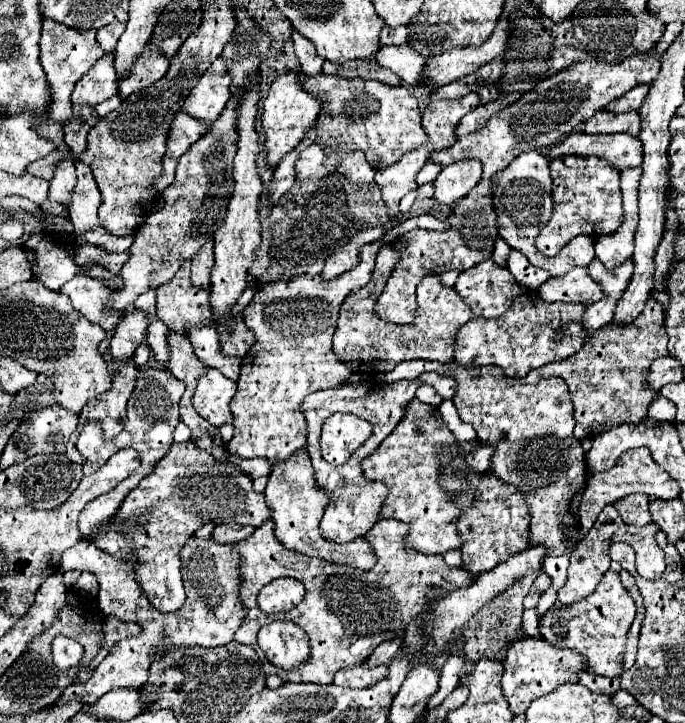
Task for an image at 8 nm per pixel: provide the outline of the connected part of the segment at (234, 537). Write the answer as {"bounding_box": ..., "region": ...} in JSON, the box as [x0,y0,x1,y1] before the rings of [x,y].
{"bounding_box":[212,525,254,543],"region":[[[216,525],[214,527],[214,533],[212,533],[212,539],[224,543],[224,541],[242,541],[242,539],[248,539],[250,535],[254,533],[254,527],[252,525]]]}

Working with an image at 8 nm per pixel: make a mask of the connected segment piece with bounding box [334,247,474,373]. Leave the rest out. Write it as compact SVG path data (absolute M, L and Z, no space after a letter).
M382 247L376 255L376 267L372 271L372 279L366 287L358 289L356 293L350 293L342 307L340 307L340 319L338 329L334 333L334 353L340 361L348 363L354 373L362 371L392 371L400 361L408 359L430 359L440 363L452 363L454 361L454 339L458 329L474 317L474 313L464 305L462 297L454 289L446 289L446 285L440 285L438 273L428 273L422 277L416 295L418 295L418 313L412 323L408 325L392 325L390 321L384 321L376 315L376 299L383 291L388 277L392 275L394 265L400 261L400 253L392 247Z

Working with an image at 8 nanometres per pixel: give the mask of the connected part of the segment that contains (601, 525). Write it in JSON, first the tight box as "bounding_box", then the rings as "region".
{"bounding_box":[558,505,638,605],"region":[[[608,505],[602,509],[602,513],[596,519],[596,525],[586,533],[586,537],[582,539],[582,543],[574,549],[572,557],[570,557],[570,567],[568,567],[568,579],[566,585],[558,591],[558,601],[564,605],[570,605],[574,601],[582,601],[584,597],[588,597],[596,585],[600,583],[600,579],[604,577],[604,573],[610,567],[610,545],[616,541],[624,541],[624,539],[632,539],[638,531],[630,525],[624,525],[624,521],[620,519],[618,511]]]}

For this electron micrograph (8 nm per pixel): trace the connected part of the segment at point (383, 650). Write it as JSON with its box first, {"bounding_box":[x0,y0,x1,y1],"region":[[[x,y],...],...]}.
{"bounding_box":[368,639,402,665],"region":[[[402,639],[396,641],[384,641],[384,645],[378,645],[372,653],[372,657],[368,659],[368,665],[388,665],[390,659],[400,651],[402,647]]]}

